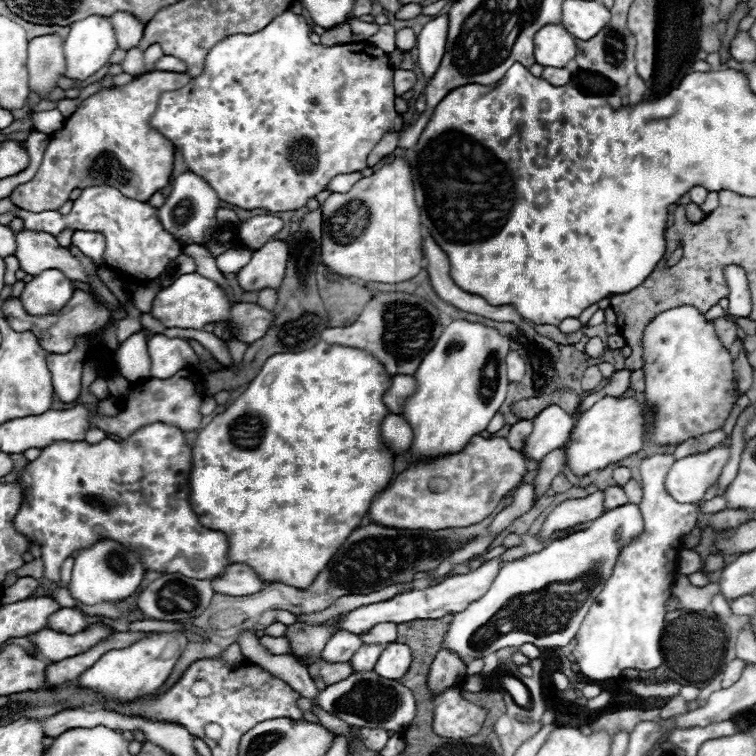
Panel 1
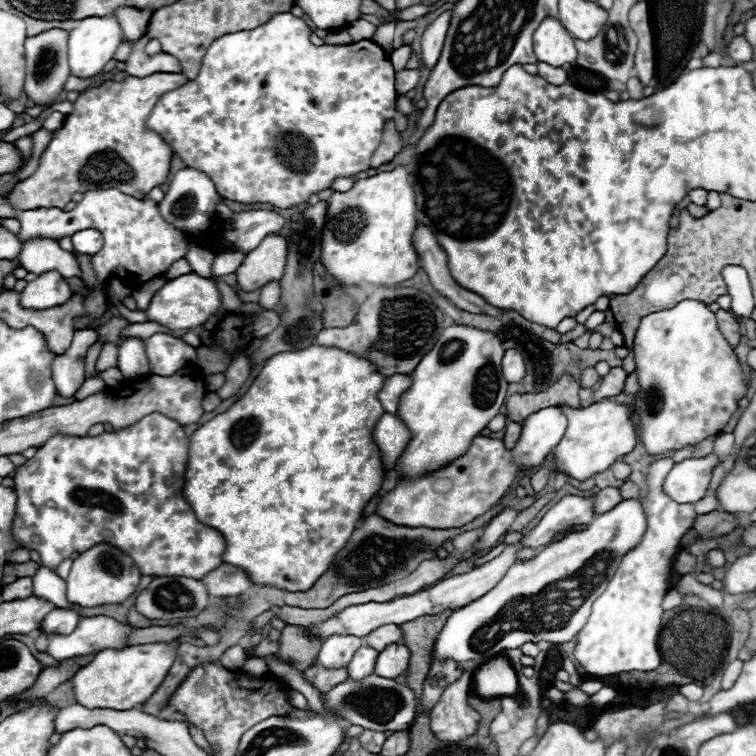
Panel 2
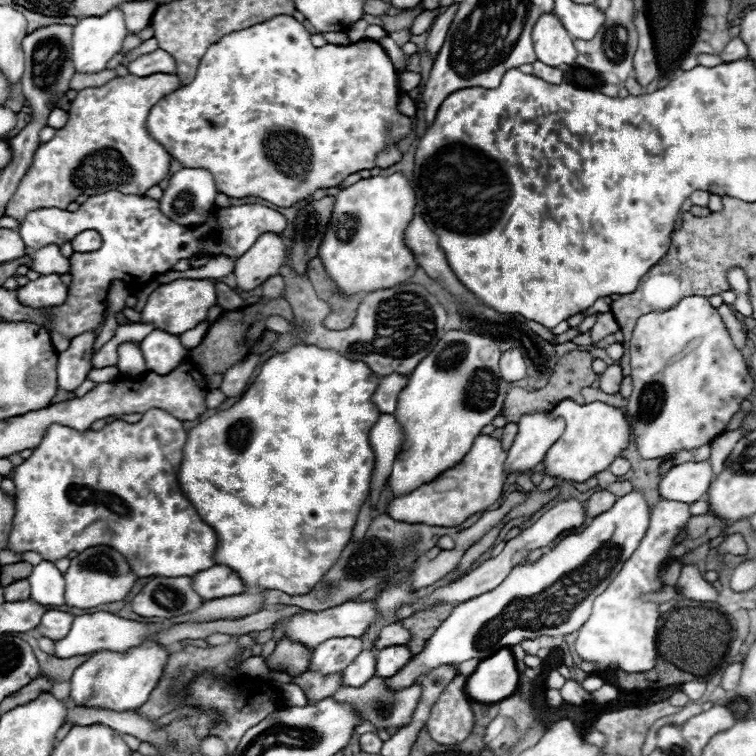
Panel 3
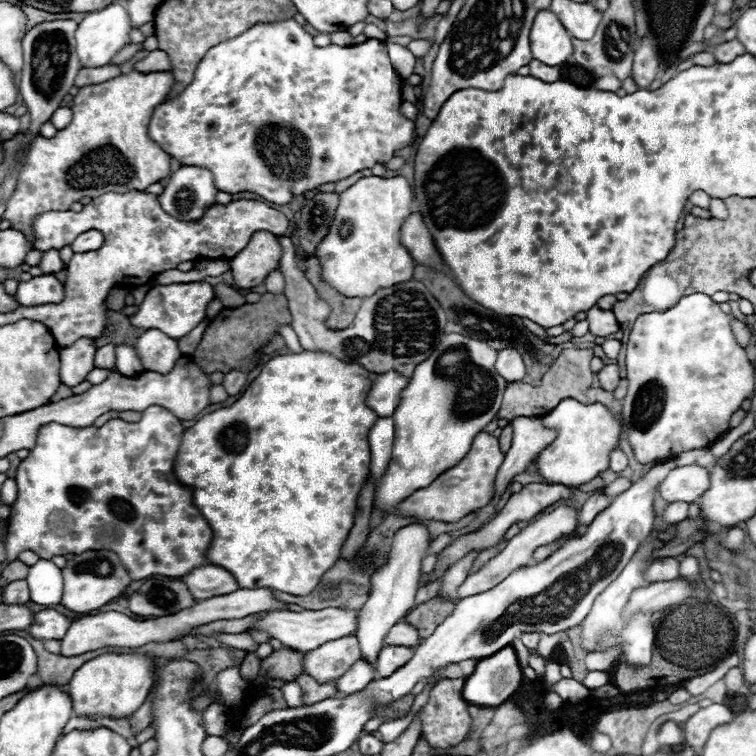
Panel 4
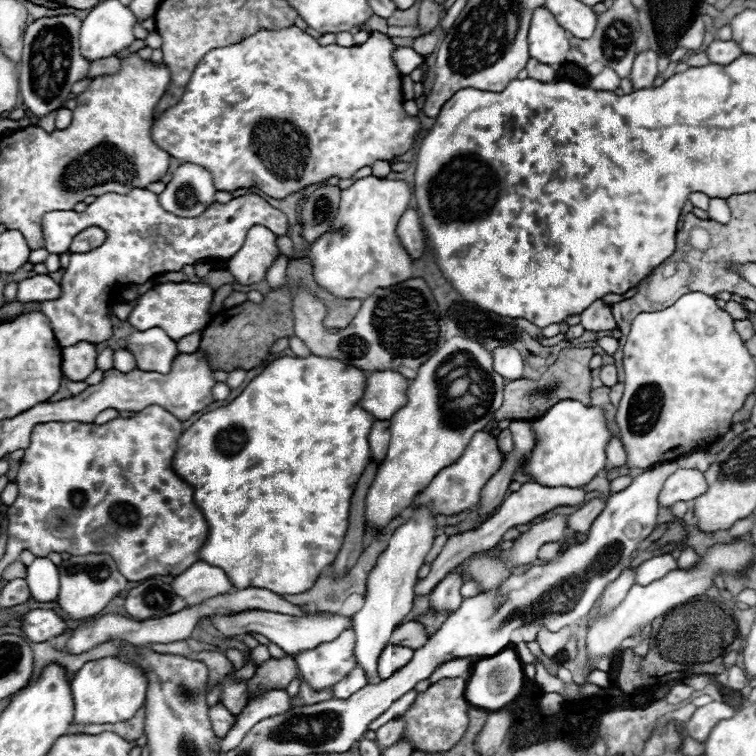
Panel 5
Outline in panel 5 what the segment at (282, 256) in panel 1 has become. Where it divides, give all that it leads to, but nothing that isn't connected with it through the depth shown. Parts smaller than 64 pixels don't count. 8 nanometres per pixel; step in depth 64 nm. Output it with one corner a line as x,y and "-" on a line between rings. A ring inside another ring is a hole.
254,226
248,232
246,242
238,250
238,254
234,254
226,262
226,268
232,272
238,284
250,286
266,278
266,272
270,270
278,256
280,250
276,246
276,234
272,234
264,226

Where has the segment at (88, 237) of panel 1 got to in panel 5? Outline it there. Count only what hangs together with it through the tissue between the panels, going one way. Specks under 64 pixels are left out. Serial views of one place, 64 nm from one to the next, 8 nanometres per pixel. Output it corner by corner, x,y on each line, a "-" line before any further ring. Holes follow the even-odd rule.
96,226
86,228
72,240
70,252
90,252
90,250
102,246
104,238
106,238
106,232
102,228
96,228

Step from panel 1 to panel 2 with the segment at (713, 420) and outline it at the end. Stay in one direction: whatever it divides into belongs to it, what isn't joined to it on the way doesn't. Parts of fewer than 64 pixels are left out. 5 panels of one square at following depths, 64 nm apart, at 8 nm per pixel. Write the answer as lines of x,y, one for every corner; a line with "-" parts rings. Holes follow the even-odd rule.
682,300
674,308
642,318
632,352
636,356
636,372
640,382
640,392
636,394
638,398
634,402
634,422
640,428
640,440
644,442
650,456
662,454
666,450
678,450
688,444
698,444
706,436
722,432
738,408
738,400
746,396
748,388
744,384
738,358
718,330
716,314
710,312
702,302

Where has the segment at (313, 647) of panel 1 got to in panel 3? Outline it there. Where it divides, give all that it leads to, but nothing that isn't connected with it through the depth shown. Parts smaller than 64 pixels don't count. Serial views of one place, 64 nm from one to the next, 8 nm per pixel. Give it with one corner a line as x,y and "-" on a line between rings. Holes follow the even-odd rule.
284,636
282,640
278,640
276,650
266,658
266,664
270,670
284,670
290,676
298,676
308,670
312,652
314,648
302,646
300,642
290,642

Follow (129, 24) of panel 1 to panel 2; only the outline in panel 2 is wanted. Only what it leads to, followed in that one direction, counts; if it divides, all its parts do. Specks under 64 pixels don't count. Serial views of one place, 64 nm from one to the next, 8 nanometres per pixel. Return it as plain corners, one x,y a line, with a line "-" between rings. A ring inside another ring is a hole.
122,6
114,14
118,18
118,24
122,26
122,38
126,42
136,42
138,38
144,36
148,20
150,20
148,10
136,10
136,8

